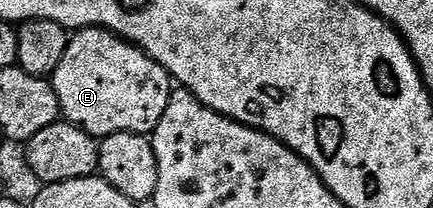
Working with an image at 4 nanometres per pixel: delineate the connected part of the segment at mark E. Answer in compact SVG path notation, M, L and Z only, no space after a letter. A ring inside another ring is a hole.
M82 27L70 38L63 53L63 61L59 61L55 73L51 76L51 82L61 106L62 116L94 137L115 133L148 136L159 125L159 117L163 117L163 109L167 109L169 96L175 90L169 74L150 55L146 55L141 48L134 47L121 36L114 35L112 31L104 31L101 27Z

